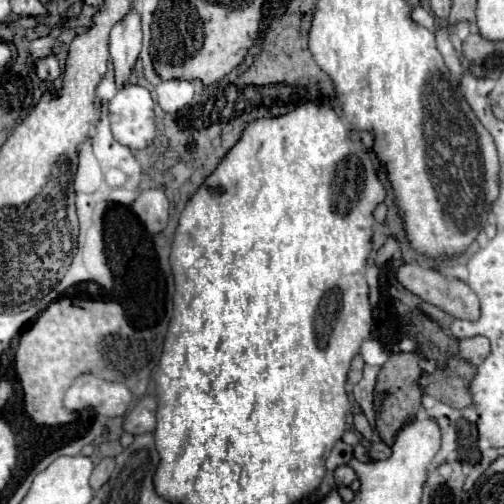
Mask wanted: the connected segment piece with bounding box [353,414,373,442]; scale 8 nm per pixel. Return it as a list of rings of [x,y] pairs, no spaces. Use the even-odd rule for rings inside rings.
[[[355,414],[355,428],[357,428],[357,432],[367,440],[367,442],[371,442],[371,436],[373,436],[373,430],[371,430],[371,426],[369,426],[369,422],[367,422],[367,418],[365,418],[365,414]]]

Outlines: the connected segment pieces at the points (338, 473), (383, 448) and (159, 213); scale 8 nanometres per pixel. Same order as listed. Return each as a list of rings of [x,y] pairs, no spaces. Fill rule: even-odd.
[[[339,466],[335,470],[335,482],[337,486],[349,486],[353,482],[353,470],[349,466]]]
[[[375,436],[373,444],[371,444],[371,448],[369,448],[369,454],[371,454],[371,458],[373,458],[373,460],[389,458],[389,456],[391,456],[391,446],[387,446],[383,440],[379,440],[379,438]]]
[[[143,190],[133,202],[133,212],[149,234],[159,234],[169,220],[169,200],[163,190]]]

